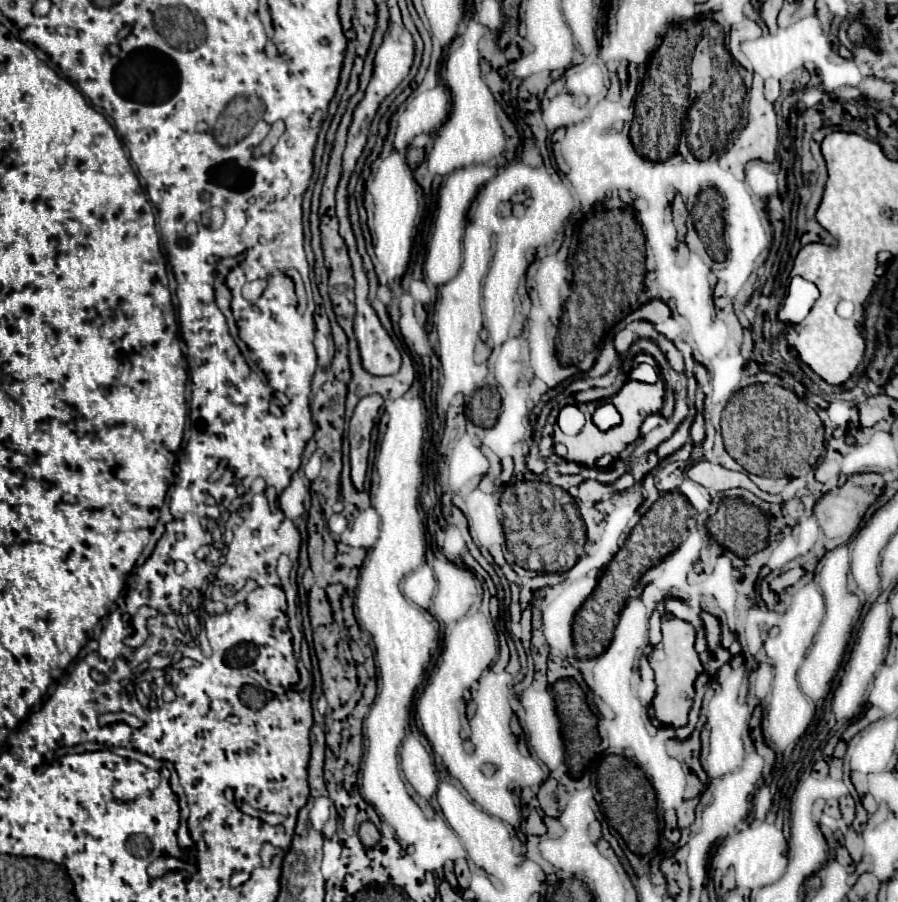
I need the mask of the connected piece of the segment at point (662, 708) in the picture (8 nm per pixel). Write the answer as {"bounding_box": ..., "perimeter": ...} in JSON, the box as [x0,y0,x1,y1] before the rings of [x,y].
{"bounding_box":[648,614,702,726],"perimeter":[[[672,614],[662,616],[662,642],[658,642],[648,654],[648,662],[656,674],[656,696],[652,706],[656,710],[656,720],[660,724],[682,726],[688,720],[688,710],[694,700],[694,680],[702,672],[700,658],[694,650],[696,628]]]}

